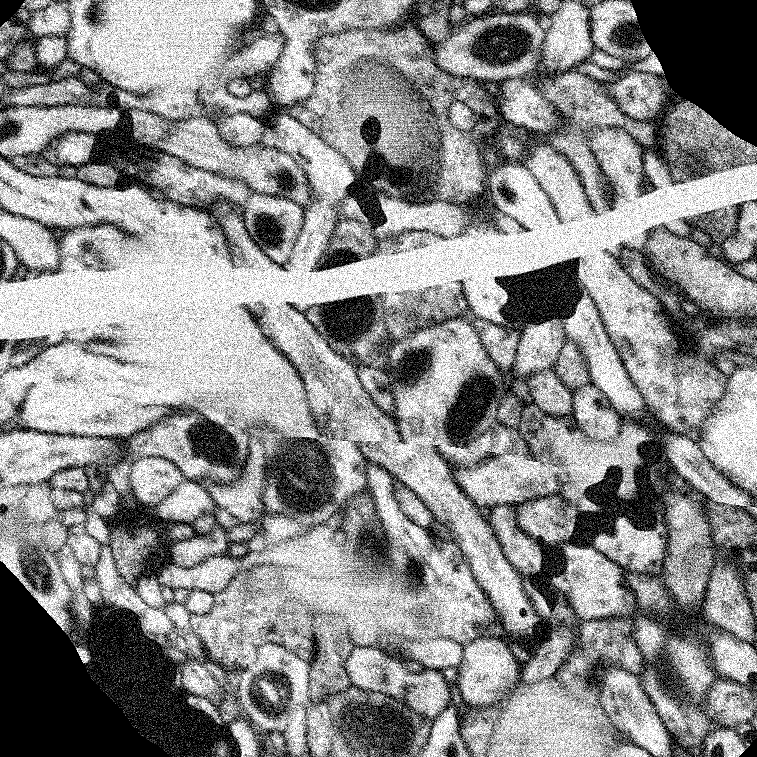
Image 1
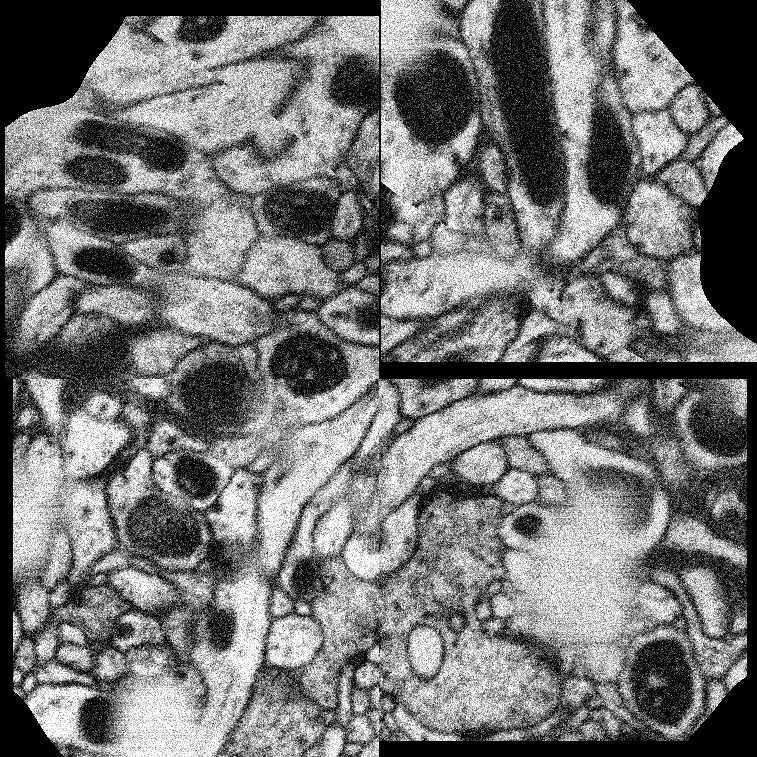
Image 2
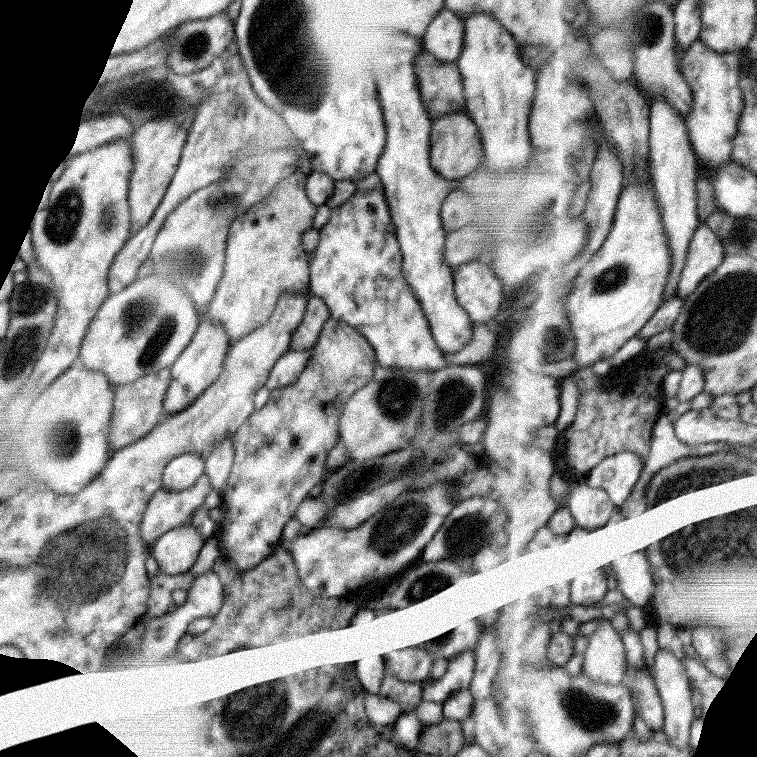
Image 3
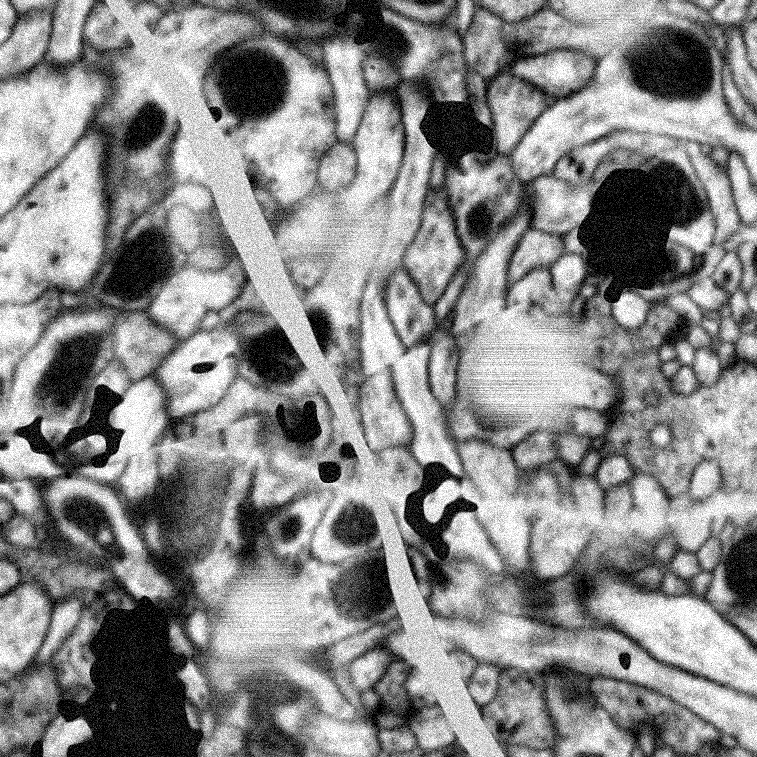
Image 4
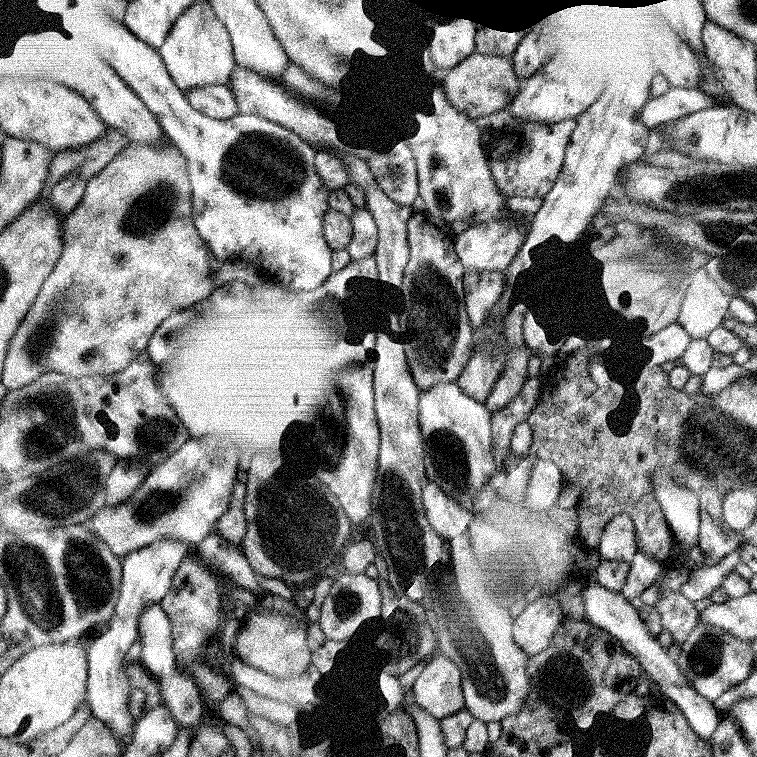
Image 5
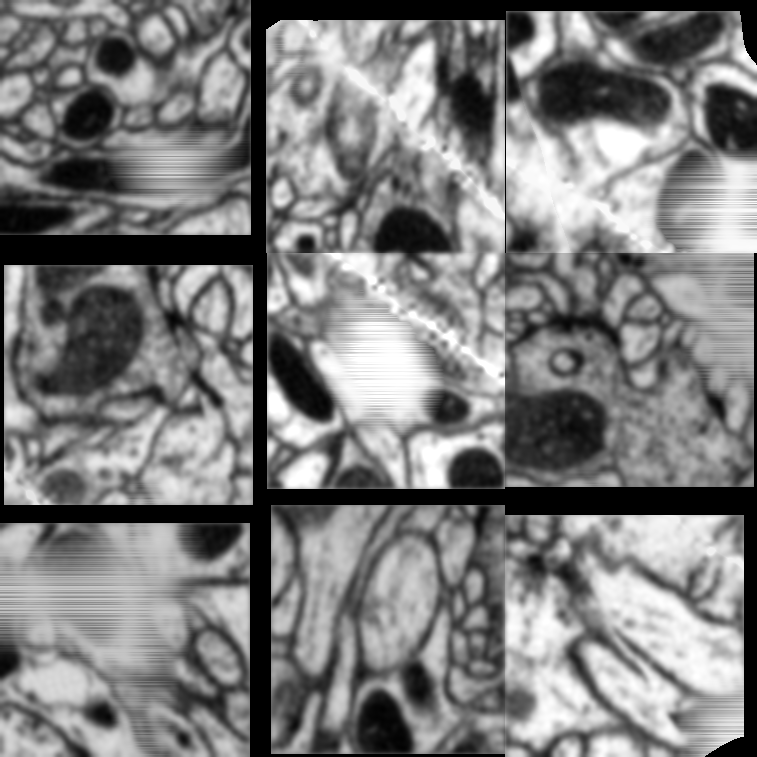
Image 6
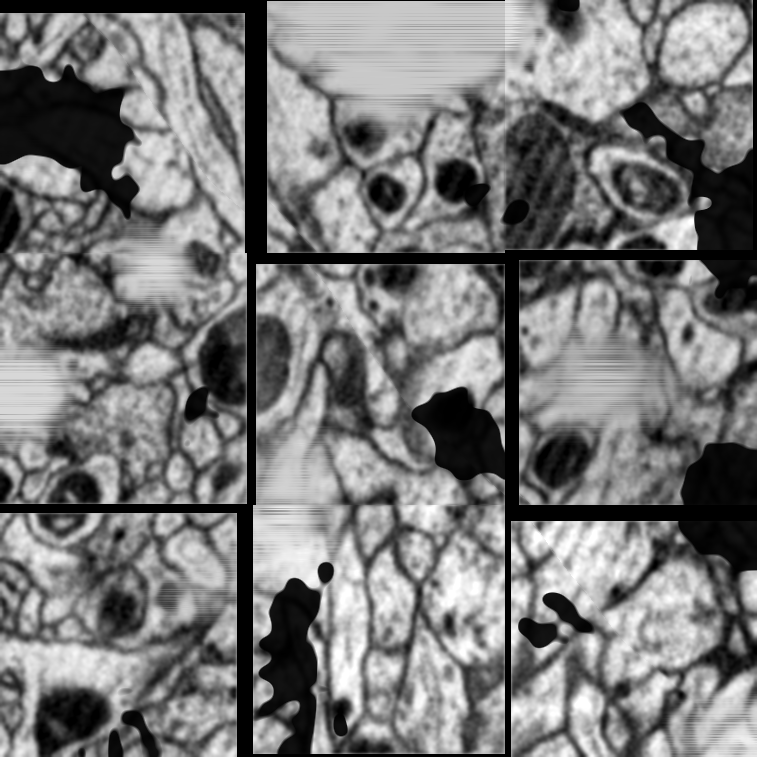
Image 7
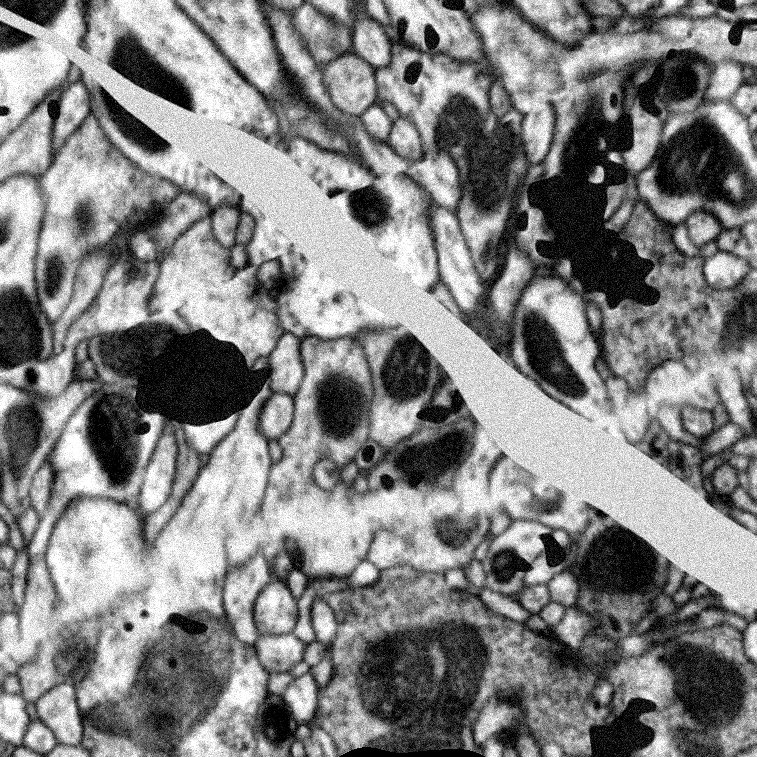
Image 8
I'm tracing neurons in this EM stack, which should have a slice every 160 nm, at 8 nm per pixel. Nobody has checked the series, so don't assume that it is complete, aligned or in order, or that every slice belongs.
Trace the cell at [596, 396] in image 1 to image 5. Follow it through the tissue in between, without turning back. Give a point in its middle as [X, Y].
[233, 297]

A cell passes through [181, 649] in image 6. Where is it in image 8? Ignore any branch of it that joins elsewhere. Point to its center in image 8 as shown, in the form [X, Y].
[405, 137]

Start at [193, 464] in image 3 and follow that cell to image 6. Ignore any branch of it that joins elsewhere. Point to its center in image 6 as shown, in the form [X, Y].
[280, 620]

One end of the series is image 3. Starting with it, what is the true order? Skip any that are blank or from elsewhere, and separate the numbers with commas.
3, 8, 6, 5, 2, 4, 7, 1

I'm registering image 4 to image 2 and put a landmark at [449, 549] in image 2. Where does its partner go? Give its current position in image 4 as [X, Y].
[608, 346]

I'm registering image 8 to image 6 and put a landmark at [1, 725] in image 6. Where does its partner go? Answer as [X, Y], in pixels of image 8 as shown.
[591, 15]

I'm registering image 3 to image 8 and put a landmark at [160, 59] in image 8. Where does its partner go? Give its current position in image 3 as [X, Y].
[304, 31]

